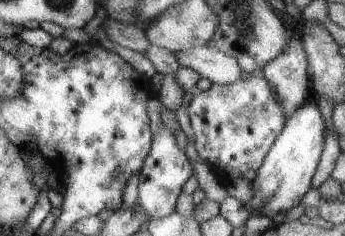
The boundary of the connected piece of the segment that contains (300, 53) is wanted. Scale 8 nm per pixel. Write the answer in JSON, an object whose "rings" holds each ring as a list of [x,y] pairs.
{"rings":[[[290,31],[290,34],[292,37],[286,50],[262,69],[264,71],[264,78],[276,93],[276,98],[286,118],[311,99],[309,95],[308,59],[302,41],[296,39],[292,31]]]}

